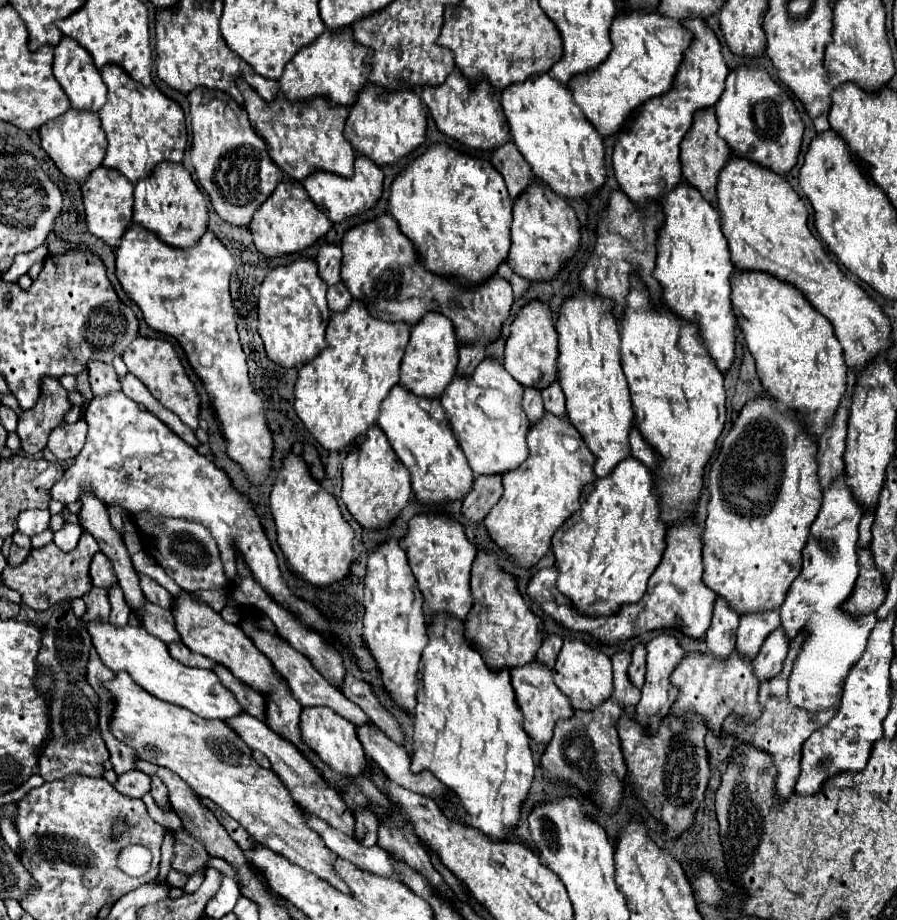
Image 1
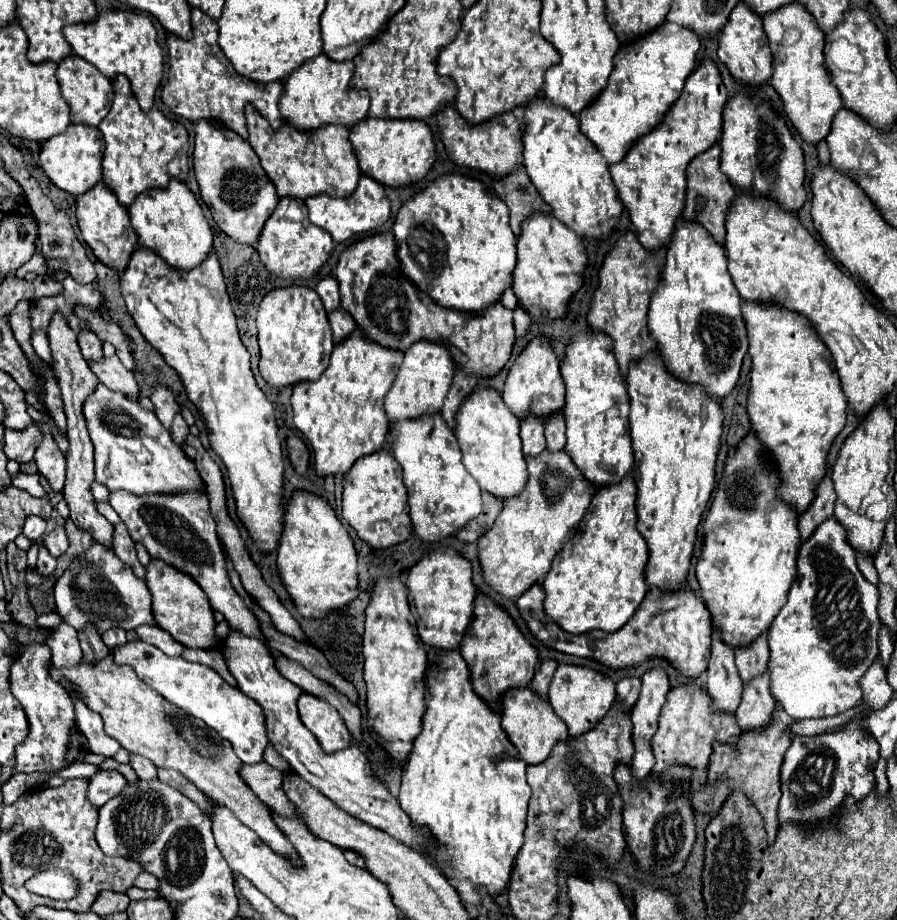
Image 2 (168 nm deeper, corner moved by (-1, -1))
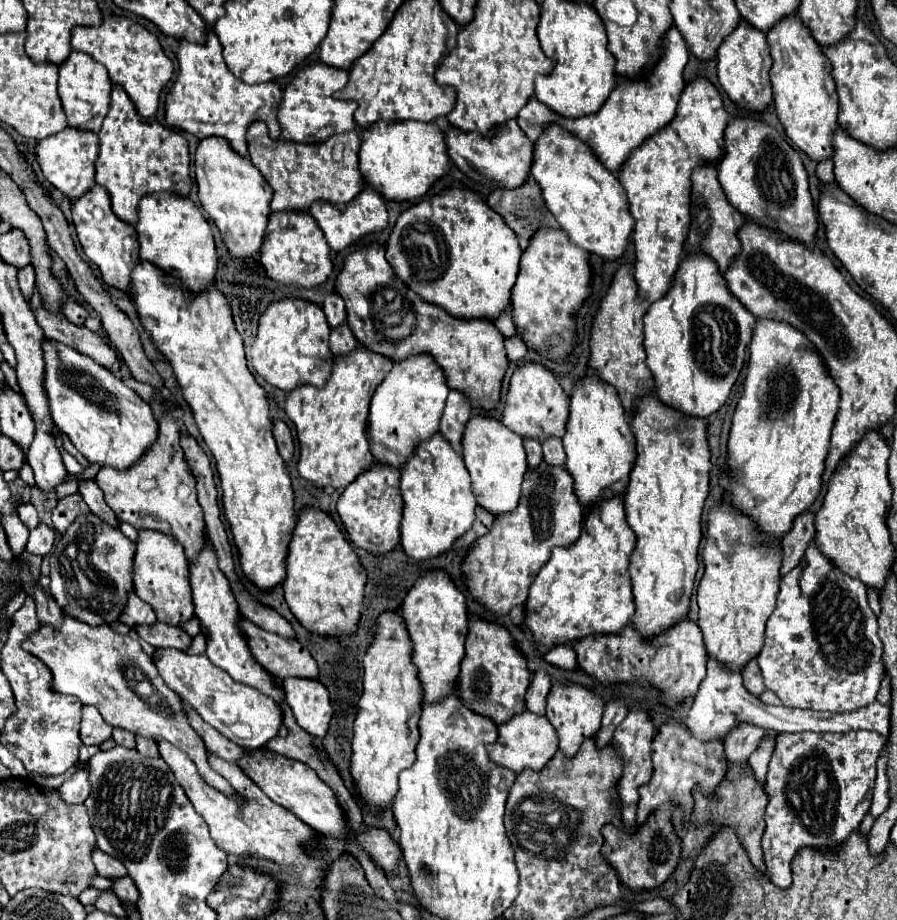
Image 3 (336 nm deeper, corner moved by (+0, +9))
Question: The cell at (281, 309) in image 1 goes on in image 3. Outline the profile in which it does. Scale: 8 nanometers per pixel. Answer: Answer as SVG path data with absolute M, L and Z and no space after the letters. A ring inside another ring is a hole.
M296 298L272 302L260 318L258 334L252 344L252 366L268 384L284 392L292 392L304 384L324 386L334 362L328 338L330 326L320 306Z

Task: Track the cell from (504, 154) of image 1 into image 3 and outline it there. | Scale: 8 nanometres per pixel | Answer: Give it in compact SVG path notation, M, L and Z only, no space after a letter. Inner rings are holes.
M532 176L526 180L524 186L516 190L494 190L488 196L488 206L498 212L504 222L514 230L522 250L526 250L536 230L560 228L554 214L550 214L550 210L546 208L542 190Z

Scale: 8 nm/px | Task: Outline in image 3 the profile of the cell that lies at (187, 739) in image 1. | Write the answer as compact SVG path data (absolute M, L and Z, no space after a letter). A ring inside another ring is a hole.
M64 616L60 626L40 622L38 630L30 634L26 642L22 642L22 648L32 652L50 668L54 692L72 694L82 704L96 706L110 726L130 730L132 734L144 738L164 738L166 742L184 750L190 756L208 786L224 792L228 798L234 796L232 786L210 768L206 746L200 736L190 728L180 698L174 690L164 686L164 680L160 678L154 662L144 654L138 640L128 636L126 644L126 636L116 634L110 626L84 626L84 622L76 622ZM142 682L148 682L152 686L152 696L138 696L136 688Z

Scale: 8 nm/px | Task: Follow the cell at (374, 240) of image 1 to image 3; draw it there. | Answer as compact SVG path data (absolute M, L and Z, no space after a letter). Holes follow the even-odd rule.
M374 244L368 248L362 248L356 254L350 254L344 260L342 272L336 278L336 292L346 302L348 312L348 326L354 332L356 340L376 354L384 354L386 358L392 358L392 362L406 360L408 356L416 354L430 354L436 364L446 374L446 384L452 390L464 390L468 398L472 398L472 408L484 408L494 410L500 402L500 390L502 380L508 368L508 358L504 350L504 336L498 332L498 328L488 320L460 320L450 316L446 310L424 302L418 294L414 294L400 278L396 278L394 270L384 258L384 248Z

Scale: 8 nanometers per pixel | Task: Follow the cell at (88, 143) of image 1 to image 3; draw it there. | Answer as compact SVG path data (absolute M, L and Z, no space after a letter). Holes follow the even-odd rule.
M64 128L60 134L40 140L36 146L36 160L40 164L44 178L70 200L80 198L94 186L96 154L98 154L98 136L76 128Z

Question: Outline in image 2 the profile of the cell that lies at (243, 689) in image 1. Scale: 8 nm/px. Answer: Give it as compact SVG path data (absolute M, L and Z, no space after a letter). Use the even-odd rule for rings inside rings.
M187 650L187 652L183 654L183 658L187 658L189 662L199 662L199 664L203 664L203 666L213 668L213 670L219 672L229 684L235 686L235 680L233 680L233 676L231 676L231 672L229 672L229 668L227 668L227 664L225 664L225 658L219 654L219 650Z

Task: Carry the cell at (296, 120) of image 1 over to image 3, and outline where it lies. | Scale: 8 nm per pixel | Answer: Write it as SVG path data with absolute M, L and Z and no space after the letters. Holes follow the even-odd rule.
M256 122L248 128L248 156L274 190L274 198L270 202L272 212L308 212L316 200L346 204L356 198L366 186L358 170L358 150L360 136L354 130L332 136L322 144L296 144L286 140L270 140L264 122ZM336 142L344 145L342 156L334 156Z

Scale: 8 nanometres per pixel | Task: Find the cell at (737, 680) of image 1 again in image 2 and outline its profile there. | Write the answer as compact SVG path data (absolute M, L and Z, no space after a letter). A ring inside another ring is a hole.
M695 682L679 684L669 690L667 704L659 716L659 730L651 740L655 756L653 772L661 774L673 764L687 764L695 770L703 770L709 766L709 756L715 740L737 744L739 736L741 728L737 718L729 716L729 712L713 712L713 700L709 700L709 692L705 692L703 686L697 686Z

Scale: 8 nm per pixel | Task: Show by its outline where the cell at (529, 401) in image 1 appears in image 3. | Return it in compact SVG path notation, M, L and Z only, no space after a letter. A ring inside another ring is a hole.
M524 440L524 448L526 448L526 460L528 460L528 468L538 468L540 462L542 462L542 448L540 448L540 442L534 442L534 440Z

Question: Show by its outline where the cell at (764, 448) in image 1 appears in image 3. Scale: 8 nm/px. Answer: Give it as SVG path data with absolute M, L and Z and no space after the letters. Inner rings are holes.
M722 502L712 508L708 514L708 538L704 548L704 576L698 586L698 606L700 606L700 618L698 626L704 638L704 646L708 652L708 658L722 662L724 668L732 672L742 672L744 666L756 658L764 644L764 624L768 616L774 610L778 586L780 586L780 562L782 562L782 548L778 546L764 546L756 538L756 526L752 520L744 514L738 514L730 504Z

